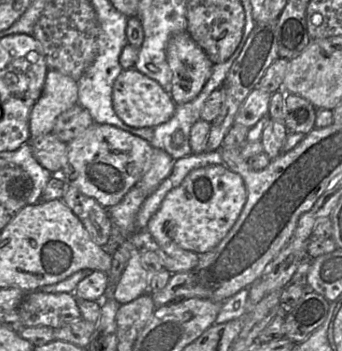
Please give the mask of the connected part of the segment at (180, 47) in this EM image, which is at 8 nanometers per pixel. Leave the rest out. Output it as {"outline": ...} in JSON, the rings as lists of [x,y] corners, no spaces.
{"outline":[[[188,31],[170,38],[166,58],[172,72],[173,101],[176,105],[192,101],[211,77],[212,61]]]}

